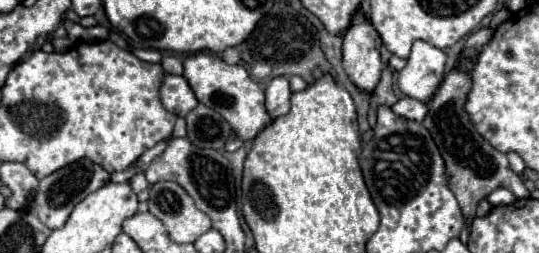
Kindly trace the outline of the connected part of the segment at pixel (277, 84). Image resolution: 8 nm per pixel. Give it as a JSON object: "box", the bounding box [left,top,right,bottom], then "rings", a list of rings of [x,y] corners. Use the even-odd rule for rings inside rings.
{"box":[266,76,292,118],"rings":[[[278,76],[278,78],[272,78],[268,82],[268,86],[266,86],[266,110],[270,112],[272,118],[288,114],[290,96],[292,96],[292,90],[290,90],[290,82],[286,76]]]}

